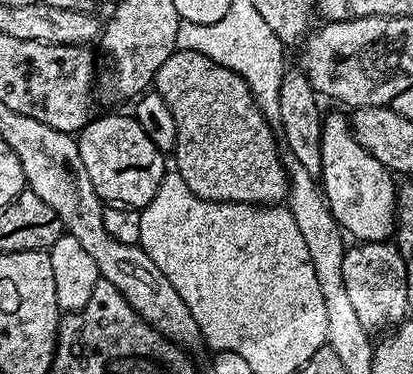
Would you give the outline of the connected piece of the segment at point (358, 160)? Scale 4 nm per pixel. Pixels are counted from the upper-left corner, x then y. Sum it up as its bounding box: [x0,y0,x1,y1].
[319,112,397,242]

